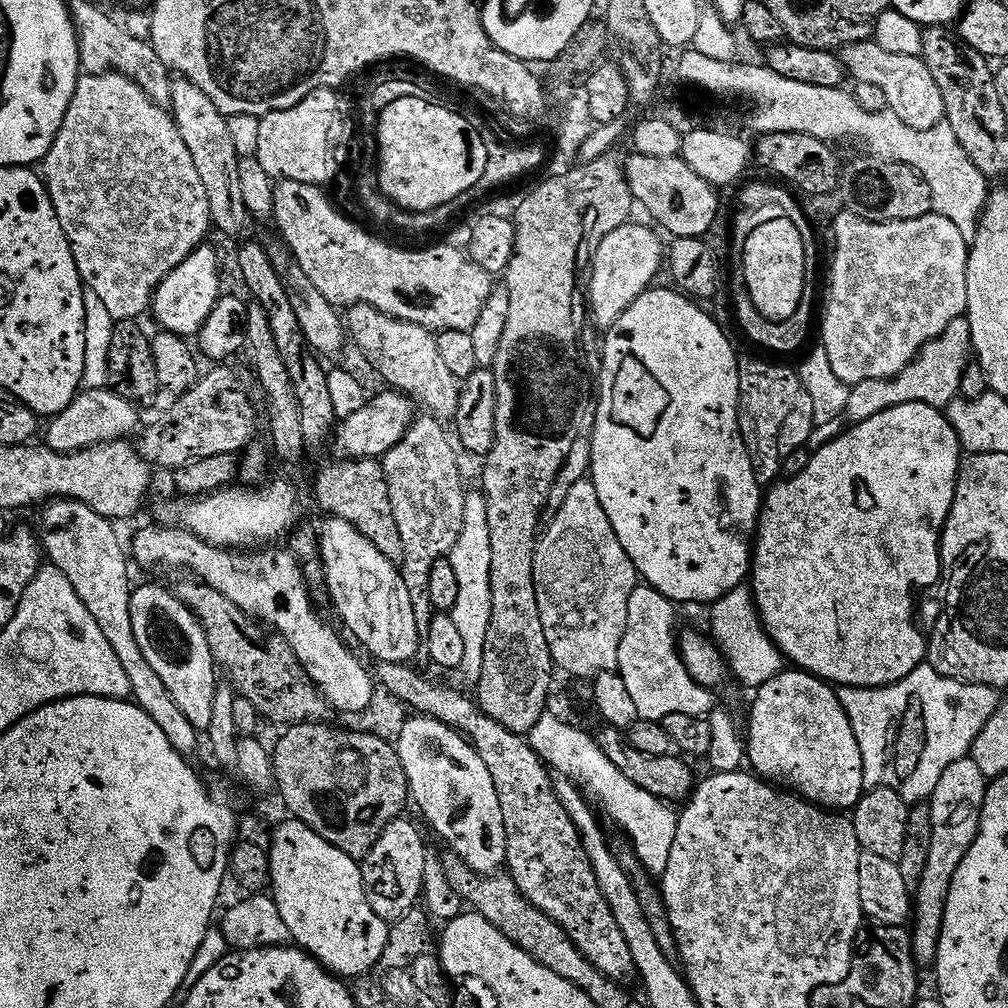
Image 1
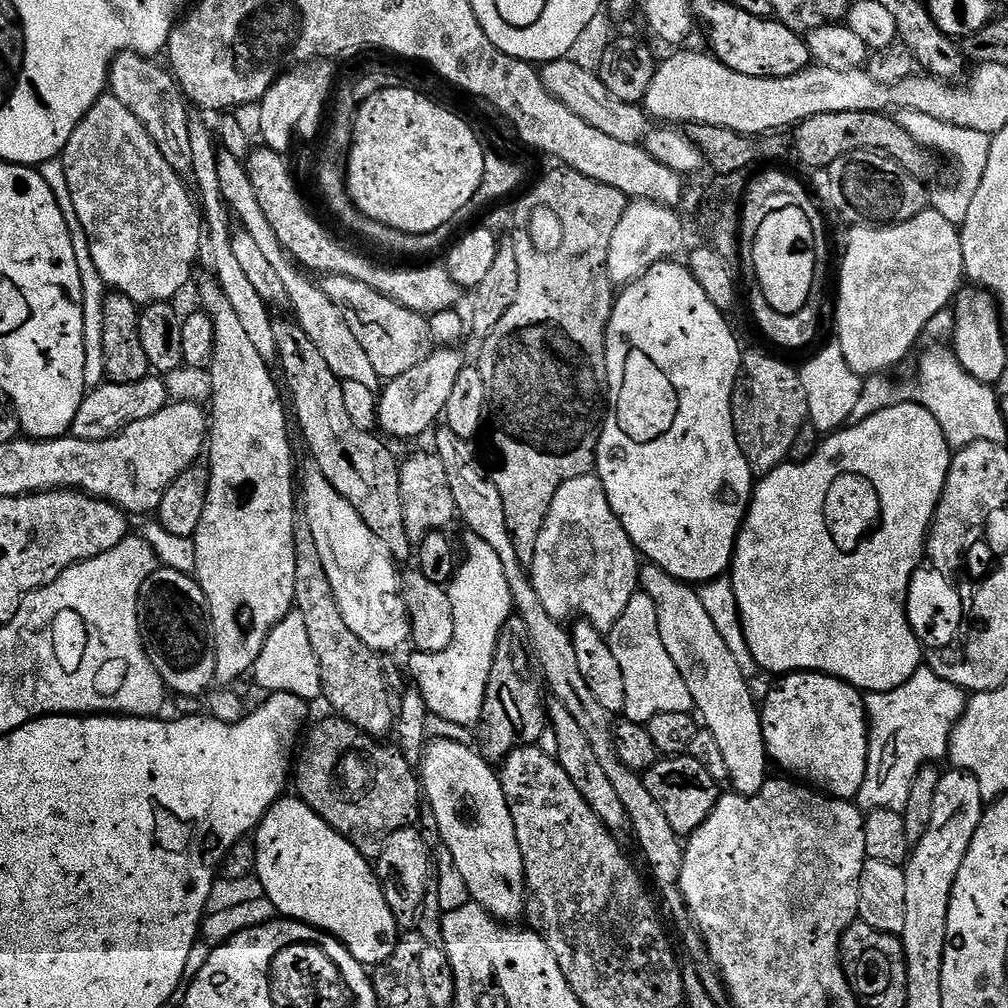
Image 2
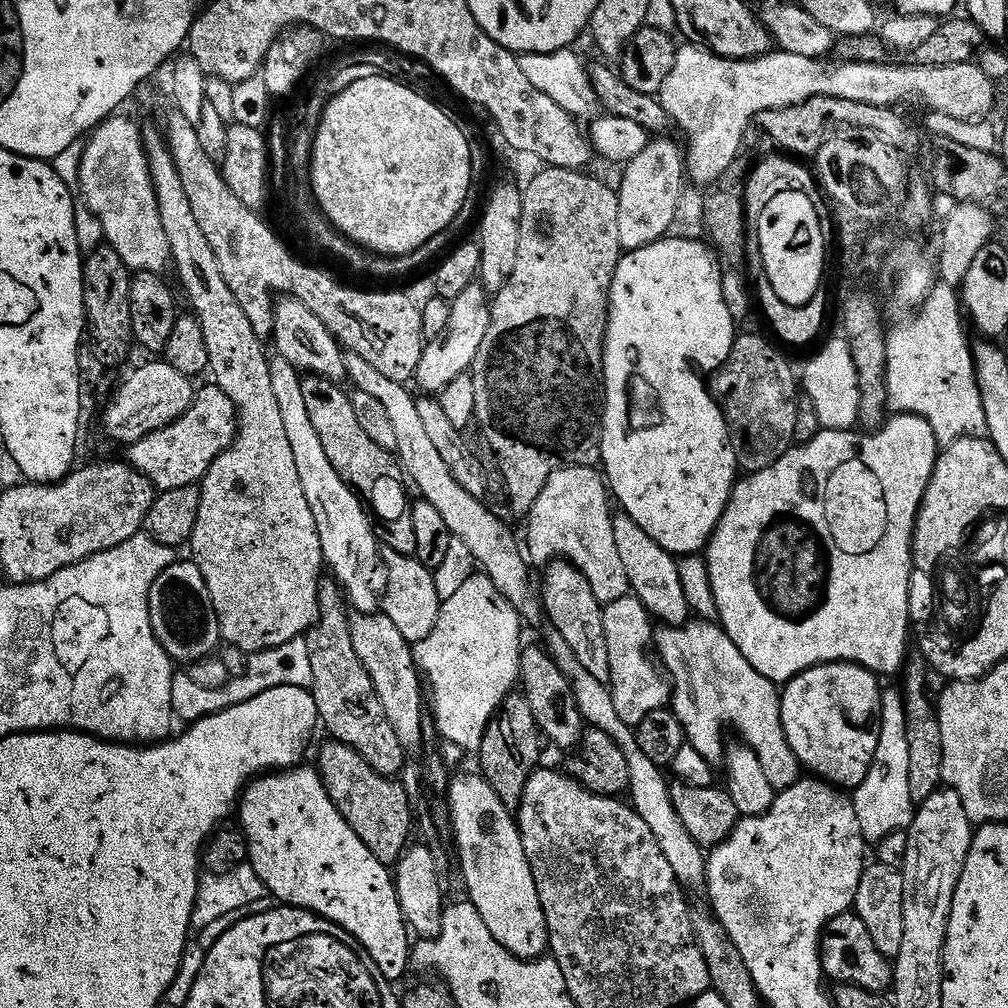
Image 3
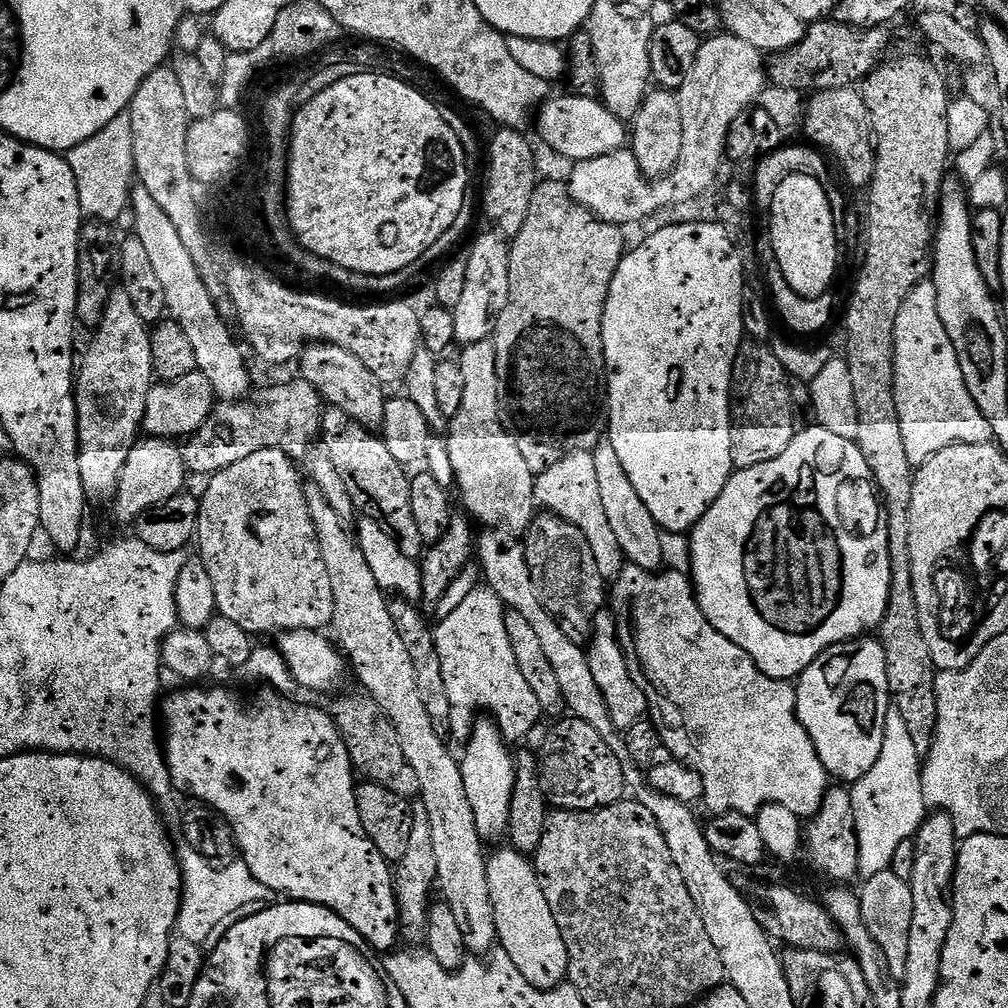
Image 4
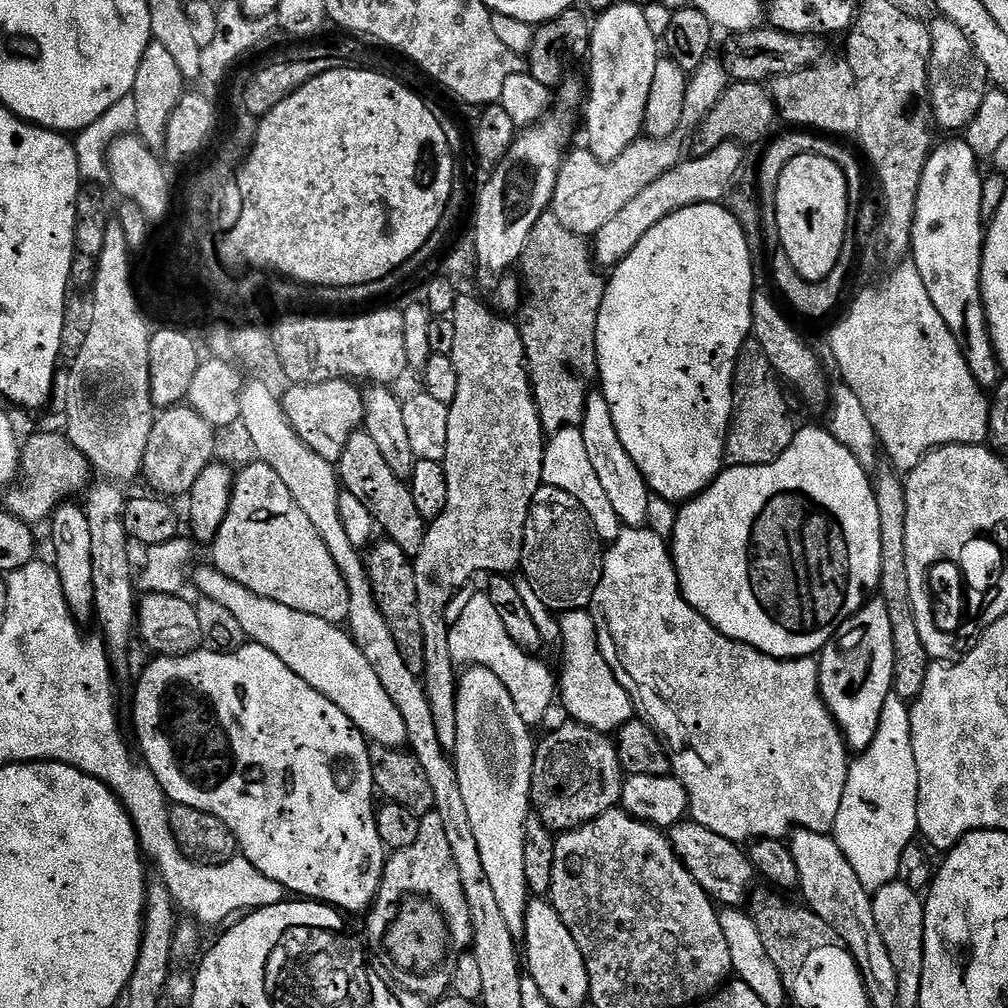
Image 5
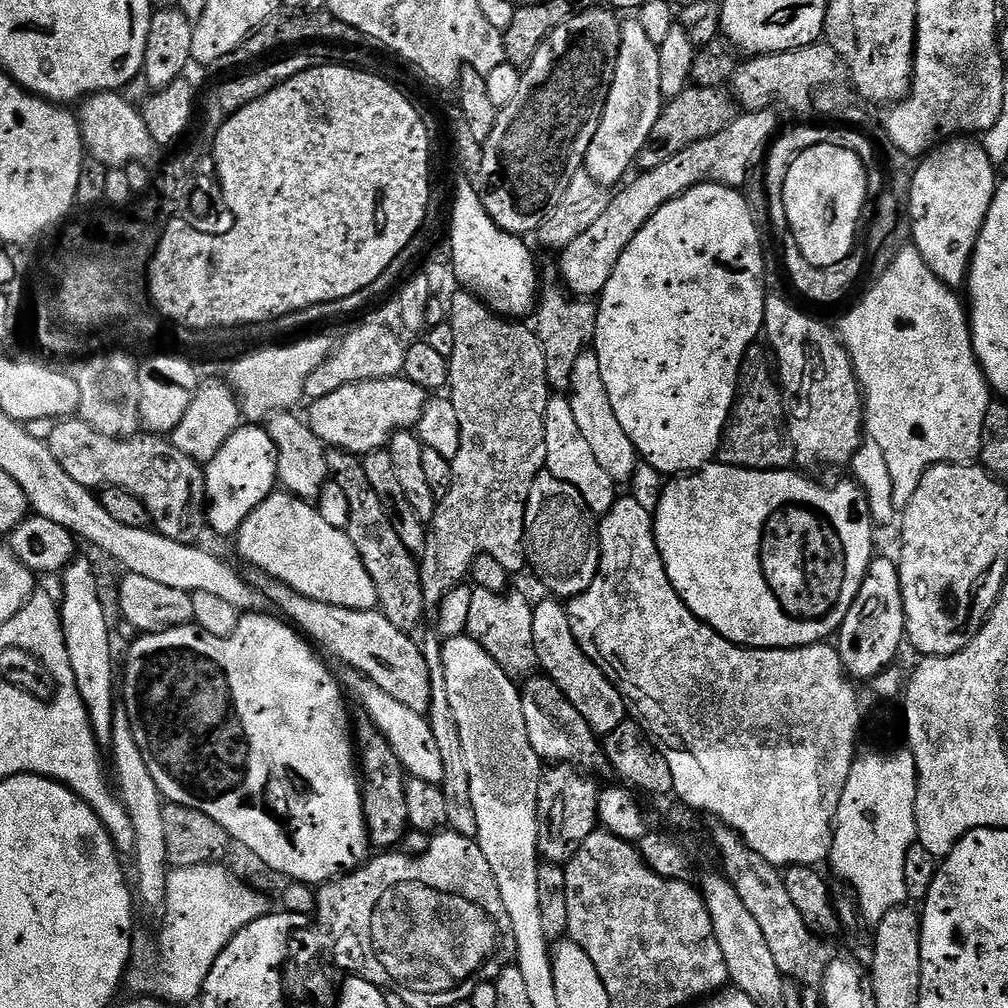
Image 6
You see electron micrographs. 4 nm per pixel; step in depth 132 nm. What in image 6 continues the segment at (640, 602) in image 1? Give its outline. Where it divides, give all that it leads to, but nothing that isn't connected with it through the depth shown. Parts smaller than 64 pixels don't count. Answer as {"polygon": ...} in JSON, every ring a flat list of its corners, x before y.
{"polygon":[[547,598,532,609,534,622,534,650,543,675,555,682,562,694,570,698,574,710,586,718,592,731,597,734,612,732,626,718,626,701,624,696,609,682,606,674,586,658,582,646,574,638,574,630,570,630,570,618,567,607,559,599]]}

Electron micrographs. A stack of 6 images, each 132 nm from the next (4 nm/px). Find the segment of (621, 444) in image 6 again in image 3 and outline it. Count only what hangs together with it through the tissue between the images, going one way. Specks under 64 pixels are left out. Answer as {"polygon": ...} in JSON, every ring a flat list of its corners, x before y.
{"polygon":[[616,514,613,515,612,525,614,543,618,545,618,554,622,557,622,566,626,569,631,595,637,596,646,606,646,610,651,612,661,625,687,624,690,619,690,609,686,593,682,590,682,581,678,579,677,557,662,550,662,546,658,546,658,542,654,542,654,538,650,538,650,534,646,534,646,530,642,530,642,526,634,522,634,518]]}

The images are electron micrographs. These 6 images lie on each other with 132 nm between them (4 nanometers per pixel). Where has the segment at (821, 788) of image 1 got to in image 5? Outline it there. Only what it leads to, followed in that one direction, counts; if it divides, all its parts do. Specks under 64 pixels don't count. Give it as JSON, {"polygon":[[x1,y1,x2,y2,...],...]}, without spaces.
{"polygon":[[879,598,869,599,863,608,859,608,843,626,836,631,829,644,819,653,820,696,836,719,844,742,853,753,859,754,867,750,870,742,874,742,874,734,878,734,878,722,882,718,882,706,886,706,886,698,893,695,892,679,894,678,894,634,890,630,890,610,886,610,886,602]]}

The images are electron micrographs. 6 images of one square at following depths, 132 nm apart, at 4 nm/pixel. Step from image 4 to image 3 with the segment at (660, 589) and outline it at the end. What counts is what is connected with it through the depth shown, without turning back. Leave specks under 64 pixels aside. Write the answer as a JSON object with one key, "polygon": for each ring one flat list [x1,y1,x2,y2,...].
{"polygon":[[692,618,683,626,661,627,654,636,654,652,670,681,670,710,678,718,678,722,682,722,687,743,692,744,694,750,702,754,702,758,706,758,714,766,723,761,726,751,724,727,733,724,740,731,739,739,750,745,754,754,758,754,762,770,766,770,766,778,770,778,772,788,783,790,794,786,801,779,802,765,794,750,790,750,790,742,786,742,786,730,782,730,781,689,773,681,758,674,754,666,750,666,742,650,734,646,719,623]]}

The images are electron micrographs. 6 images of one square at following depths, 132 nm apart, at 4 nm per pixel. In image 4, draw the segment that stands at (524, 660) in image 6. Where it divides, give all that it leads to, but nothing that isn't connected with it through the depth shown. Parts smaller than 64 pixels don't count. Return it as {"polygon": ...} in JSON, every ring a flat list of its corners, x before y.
{"polygon":[[481,586,466,593,456,609,440,625,435,625,436,650,452,707,451,739,467,741,478,719,476,711,484,706,493,712,489,713,509,741,526,739,542,720,538,698,534,698,534,690,530,690,530,682,526,682,514,658,510,634,506,634,505,611,498,594]]}

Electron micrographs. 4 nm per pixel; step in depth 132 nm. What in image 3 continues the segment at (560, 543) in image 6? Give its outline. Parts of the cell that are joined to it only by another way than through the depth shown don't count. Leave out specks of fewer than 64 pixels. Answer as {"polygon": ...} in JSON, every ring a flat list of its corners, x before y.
{"polygon":[[566,559,552,561,543,569,544,581,539,581,538,596,542,601,542,612,548,615,551,627,574,650,574,656,582,667,598,682,608,684,610,681,610,646,606,646,606,626,602,626,604,609,594,598,594,590,590,590,590,582]]}

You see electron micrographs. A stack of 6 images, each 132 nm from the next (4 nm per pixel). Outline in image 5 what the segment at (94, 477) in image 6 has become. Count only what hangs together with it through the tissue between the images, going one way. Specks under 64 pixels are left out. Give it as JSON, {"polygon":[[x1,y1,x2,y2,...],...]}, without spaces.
{"polygon":[[36,432,28,441,23,441,20,450,20,472,24,476,24,489,12,486,7,489,7,511,22,522,33,526,47,521,52,513,65,503,75,492,83,493,89,487,90,465,88,460,60,432]]}

